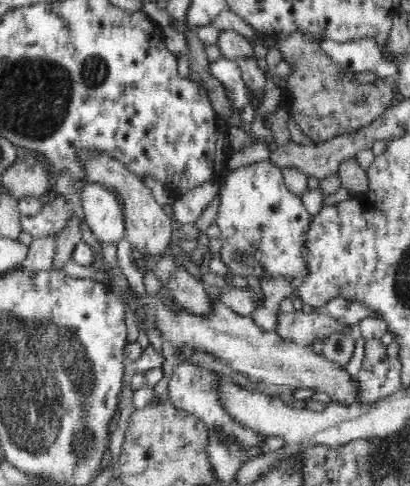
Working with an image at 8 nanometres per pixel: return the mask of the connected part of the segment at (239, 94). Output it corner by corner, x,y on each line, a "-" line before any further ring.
221,55
216,62
209,63
209,72
219,80
232,103
232,107
240,114
241,110
248,106
252,97
250,97
250,91
243,80
238,63

